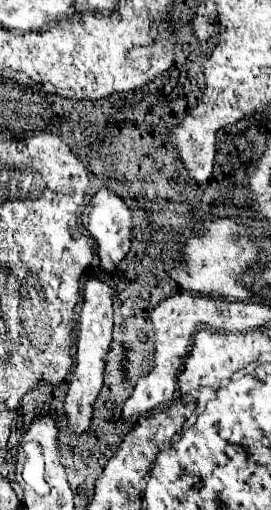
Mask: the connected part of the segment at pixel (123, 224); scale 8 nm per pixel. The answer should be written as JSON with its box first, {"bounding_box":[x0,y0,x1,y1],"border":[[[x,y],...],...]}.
{"bounding_box":[81,189,133,273],"border":[[[101,189],[85,205],[83,215],[81,215],[81,221],[83,221],[83,227],[89,231],[89,235],[97,243],[97,255],[101,259],[101,267],[105,271],[109,271],[109,273],[115,271],[117,263],[123,261],[123,257],[129,253],[129,245],[131,245],[133,221],[131,221],[131,211],[125,205],[125,201],[119,195],[115,195],[113,191]]]}

